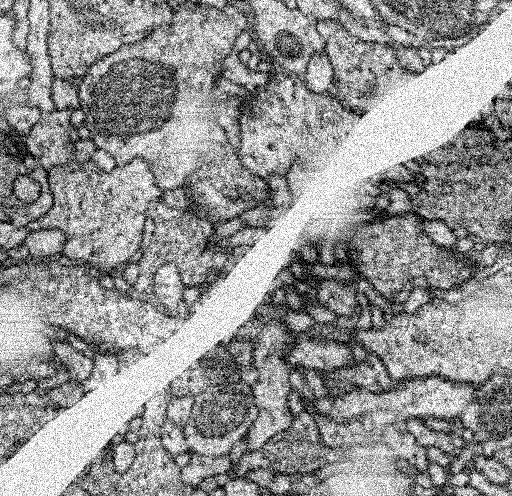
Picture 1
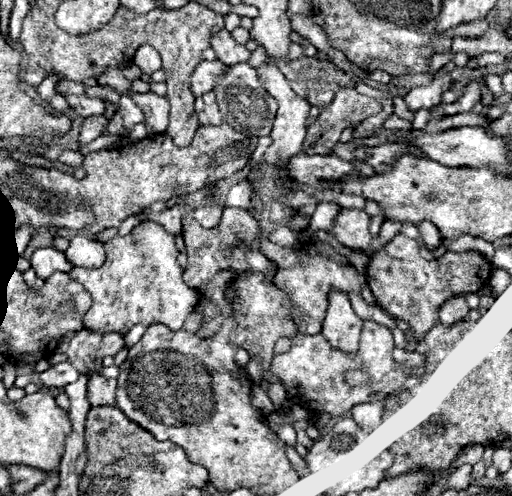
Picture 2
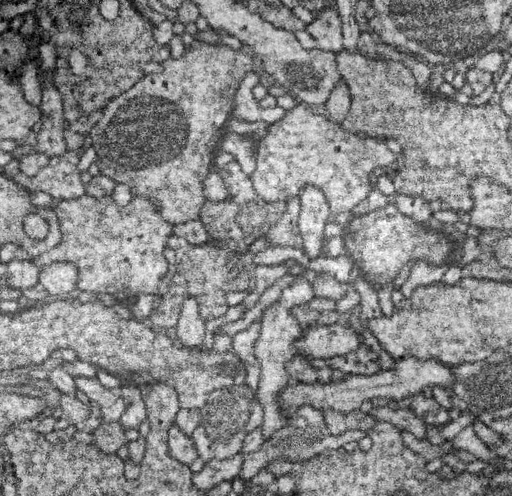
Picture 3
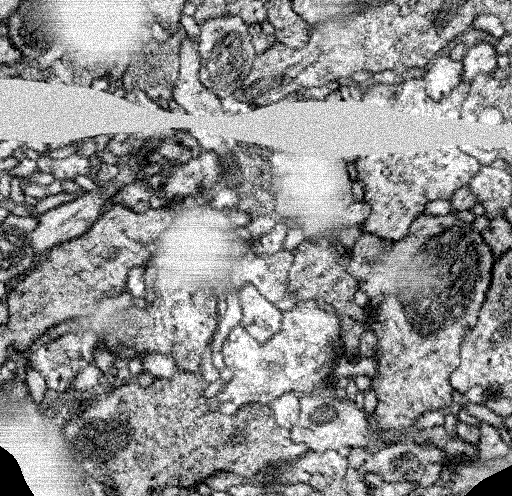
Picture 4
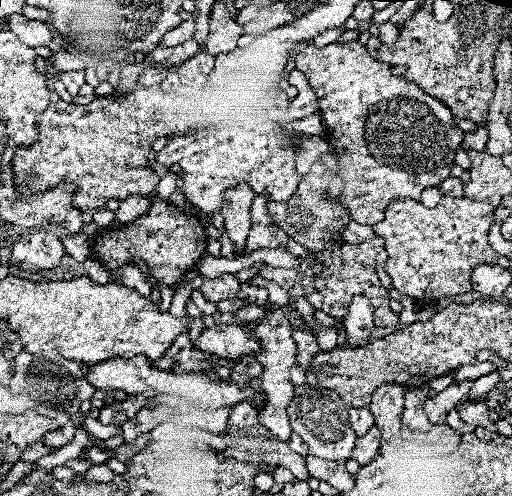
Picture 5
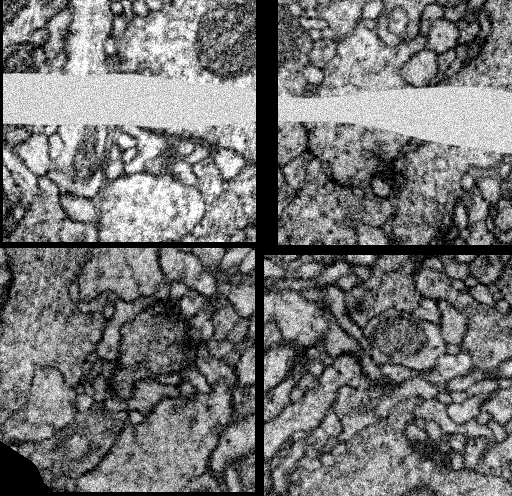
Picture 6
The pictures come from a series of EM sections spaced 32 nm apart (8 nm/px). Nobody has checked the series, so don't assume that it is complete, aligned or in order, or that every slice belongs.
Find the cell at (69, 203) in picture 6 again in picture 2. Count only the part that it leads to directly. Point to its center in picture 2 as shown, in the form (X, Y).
(369, 414)

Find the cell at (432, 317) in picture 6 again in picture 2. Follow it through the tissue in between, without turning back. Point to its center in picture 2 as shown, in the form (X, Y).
(206, 106)

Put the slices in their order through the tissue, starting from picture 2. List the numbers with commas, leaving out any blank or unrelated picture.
2, 4, 1, 5, 3, 6

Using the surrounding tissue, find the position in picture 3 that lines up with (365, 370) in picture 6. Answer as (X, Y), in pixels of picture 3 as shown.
(275, 415)

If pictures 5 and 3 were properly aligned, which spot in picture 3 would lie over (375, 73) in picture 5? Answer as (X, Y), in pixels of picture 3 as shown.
(176, 71)

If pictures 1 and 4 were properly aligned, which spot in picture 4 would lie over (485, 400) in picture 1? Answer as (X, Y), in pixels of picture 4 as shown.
(27, 242)

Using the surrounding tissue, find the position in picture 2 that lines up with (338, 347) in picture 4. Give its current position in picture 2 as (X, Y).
(290, 392)

